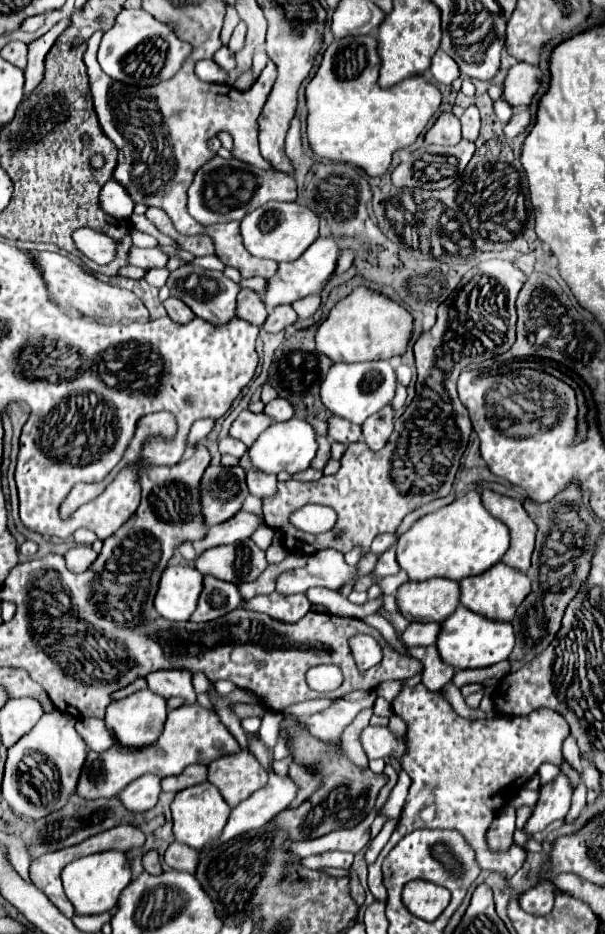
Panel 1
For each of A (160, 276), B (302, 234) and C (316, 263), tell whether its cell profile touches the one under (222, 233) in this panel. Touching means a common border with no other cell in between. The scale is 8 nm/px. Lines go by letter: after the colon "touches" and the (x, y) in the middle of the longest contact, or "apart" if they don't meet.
A: apart
B: touches (250, 252)
C: touches (275, 273)

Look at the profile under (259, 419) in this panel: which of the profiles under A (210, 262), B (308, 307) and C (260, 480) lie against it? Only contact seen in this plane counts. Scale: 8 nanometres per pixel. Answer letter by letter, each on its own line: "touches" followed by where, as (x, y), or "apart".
A: apart
B: apart
C: apart

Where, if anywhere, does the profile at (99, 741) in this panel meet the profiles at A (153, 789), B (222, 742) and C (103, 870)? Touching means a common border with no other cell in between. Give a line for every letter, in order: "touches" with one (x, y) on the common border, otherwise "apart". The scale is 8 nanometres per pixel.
A: apart
B: touches (101, 751)
C: apart

